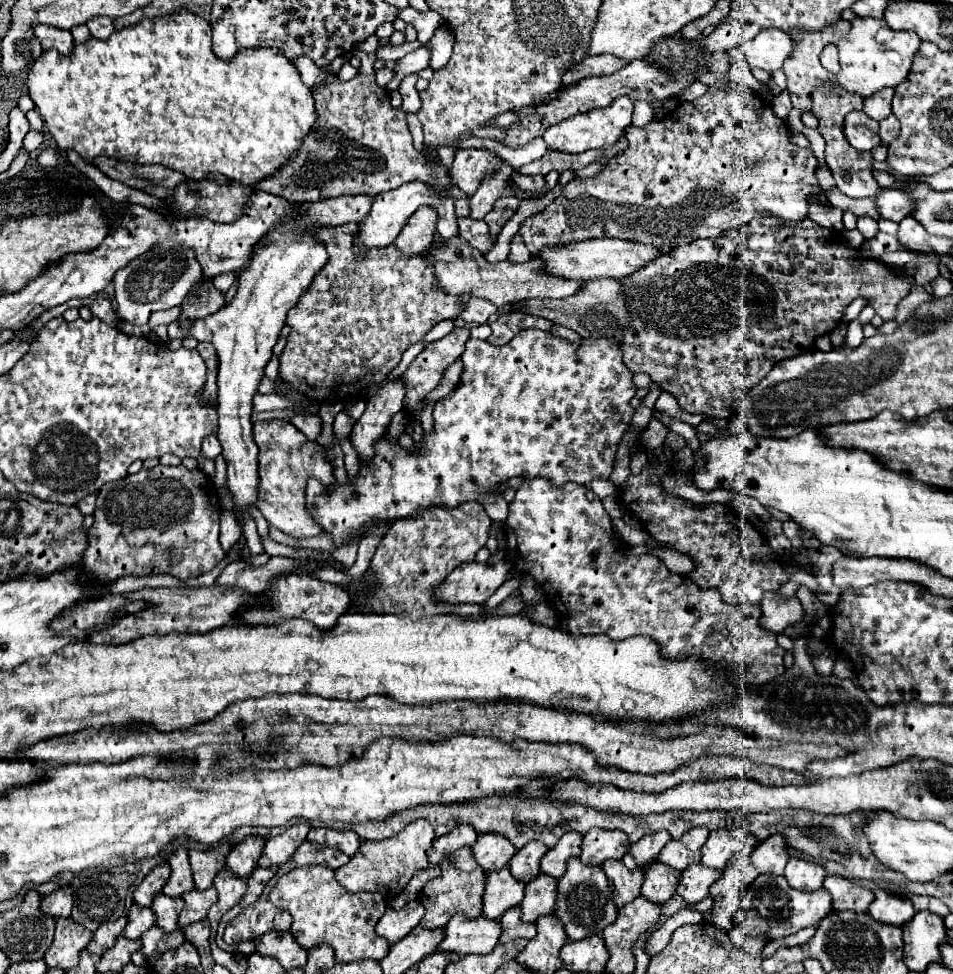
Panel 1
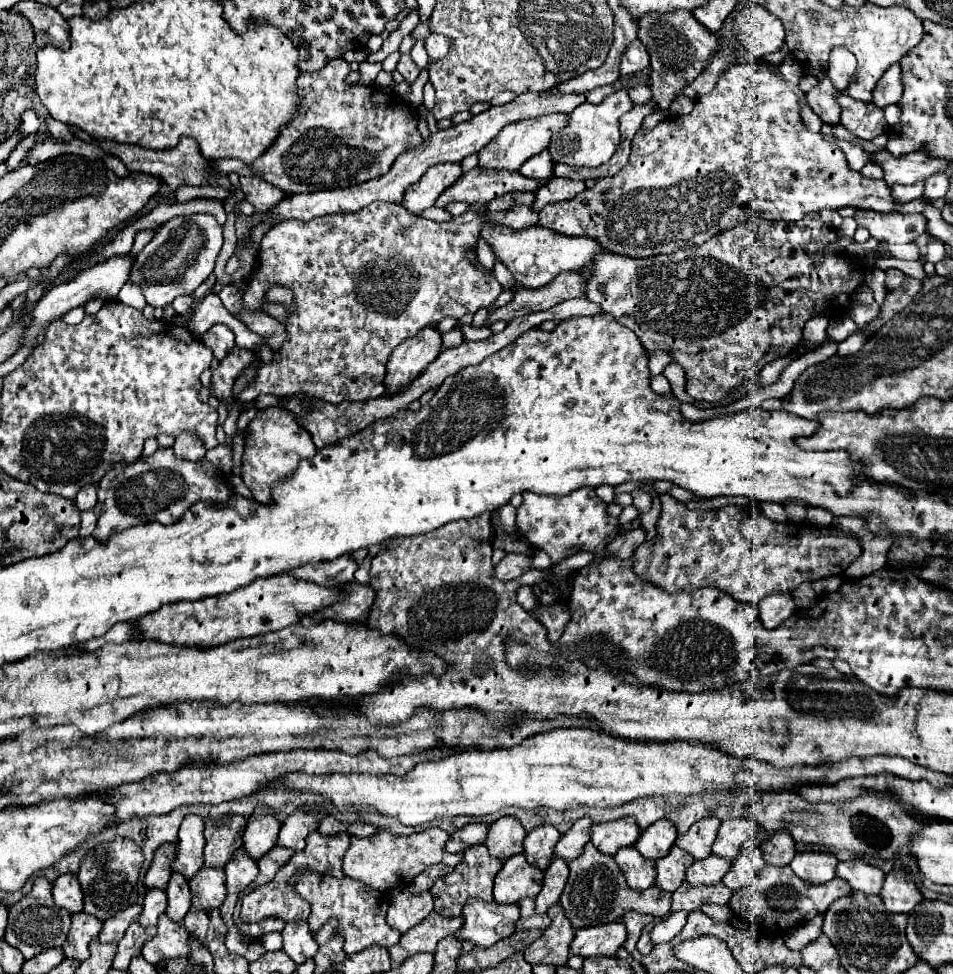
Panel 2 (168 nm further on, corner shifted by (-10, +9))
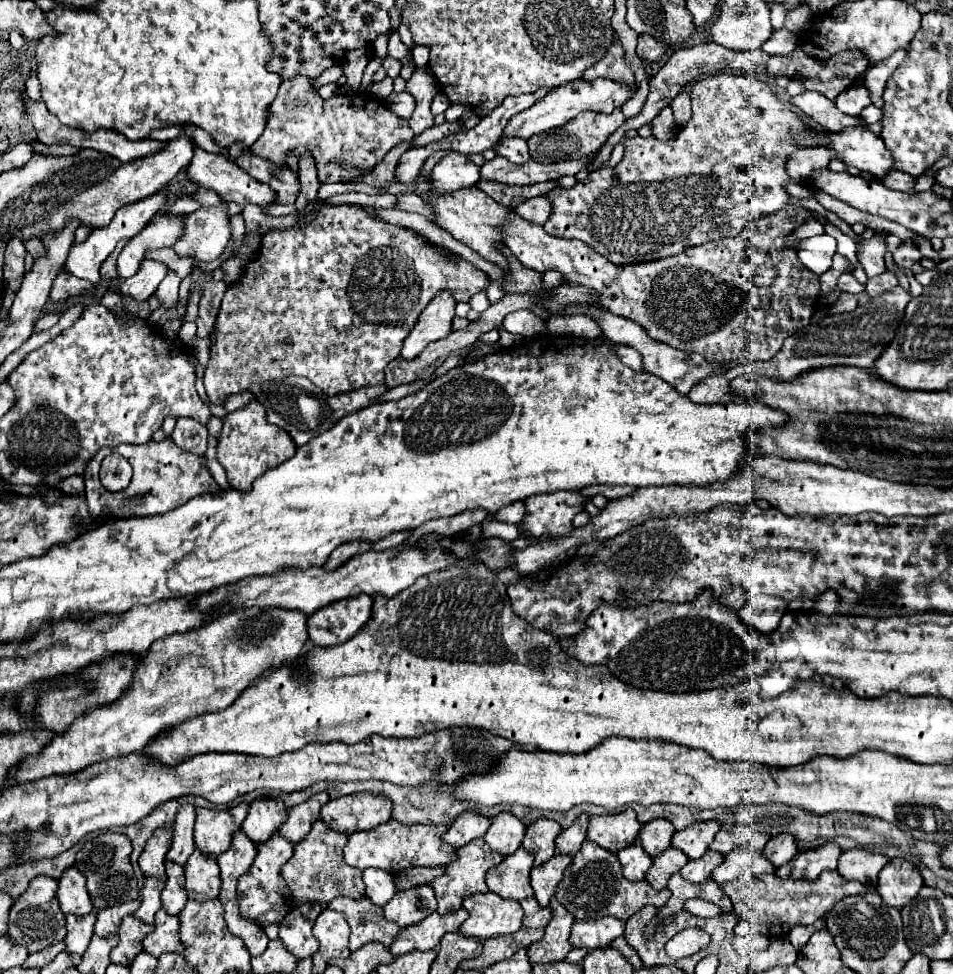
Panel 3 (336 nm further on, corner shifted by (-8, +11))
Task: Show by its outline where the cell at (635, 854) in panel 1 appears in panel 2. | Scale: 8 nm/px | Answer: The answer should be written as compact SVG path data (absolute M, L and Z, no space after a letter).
M659 819L641 833L641 839L635 843L635 847L645 859L657 861L669 853L675 839L677 839L677 829L673 821Z

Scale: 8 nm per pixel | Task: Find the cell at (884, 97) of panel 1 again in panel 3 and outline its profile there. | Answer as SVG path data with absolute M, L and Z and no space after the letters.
M899 49L893 53L889 59L879 61L879 63L875 63L873 67L867 69L867 73L865 73L865 83L863 83L863 85L869 89L873 105L883 107L883 89L885 89L885 85L887 85L887 79L891 77L891 73L898 68L898 65L904 61L906 56L907 50Z

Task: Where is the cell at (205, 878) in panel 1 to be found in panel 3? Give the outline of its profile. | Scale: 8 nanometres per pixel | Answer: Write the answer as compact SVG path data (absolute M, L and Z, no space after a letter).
M239 805L239 825L231 811L197 809L195 821L195 845L207 857L219 857L231 847L233 835L241 829L247 815L247 805Z

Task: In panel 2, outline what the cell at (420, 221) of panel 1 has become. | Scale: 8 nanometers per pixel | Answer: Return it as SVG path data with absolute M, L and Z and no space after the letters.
M475 167L467 171L453 187L449 187L435 205L447 207L453 201L463 201L467 205L487 205L499 195L513 191L537 191L545 183L545 179L527 179L519 171L495 171Z

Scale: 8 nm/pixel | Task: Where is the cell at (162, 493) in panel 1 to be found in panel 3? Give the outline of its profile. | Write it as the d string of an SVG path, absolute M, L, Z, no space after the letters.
M169 437L161 443L149 441L147 445L119 445L119 453L125 457L129 455L129 463L133 467L133 479L127 489L119 493L107 491L99 481L99 463L105 455L109 455L109 449L101 449L87 465L85 469L85 493L87 493L87 507L91 517L103 517L101 513L111 513L115 519L125 519L133 515L157 515L167 513L175 507L181 507L195 495L203 493L219 493L221 487L213 479L211 471L205 467L205 457L181 451Z

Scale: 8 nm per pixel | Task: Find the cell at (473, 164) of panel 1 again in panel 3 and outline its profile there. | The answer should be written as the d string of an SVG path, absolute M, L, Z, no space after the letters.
M601 77L595 79L595 81L579 79L579 81L573 81L573 83L555 87L543 101L537 101L533 107L529 107L525 111L517 113L515 117L511 117L499 141L505 141L507 137L519 137L519 139L529 141L533 135L539 135L539 133L551 131L551 129L555 129L559 125L565 125L575 115L579 115L581 111L587 111L587 109L601 111L601 113L611 113L613 109L621 107L631 95L633 95L633 91L627 85L611 81L611 79L601 79Z

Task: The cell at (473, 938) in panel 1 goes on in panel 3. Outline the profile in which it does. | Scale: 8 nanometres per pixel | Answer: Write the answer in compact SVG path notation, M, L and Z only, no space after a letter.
M475 893L463 899L463 907L467 909L469 917L459 931L467 937L489 939L521 929L523 909L519 901L503 899L495 893Z

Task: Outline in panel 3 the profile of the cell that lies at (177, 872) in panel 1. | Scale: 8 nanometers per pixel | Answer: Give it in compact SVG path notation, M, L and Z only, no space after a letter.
M183 805L177 813L175 827L173 827L173 843L171 843L171 849L167 853L167 859L175 861L181 867L187 863L189 855L195 851L193 825L195 825L195 807Z

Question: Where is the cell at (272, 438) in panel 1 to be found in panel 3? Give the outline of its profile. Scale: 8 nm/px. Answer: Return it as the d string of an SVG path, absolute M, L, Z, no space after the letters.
M251 401L247 407L229 413L223 419L223 431L217 445L217 459L227 469L227 479L237 491L251 491L255 475L265 473L287 461L297 451L295 441L285 429L267 423L265 409L259 401Z

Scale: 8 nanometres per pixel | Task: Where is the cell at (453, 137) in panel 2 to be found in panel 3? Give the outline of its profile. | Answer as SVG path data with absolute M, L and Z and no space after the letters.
M445 121L443 125L433 125L433 127L425 129L421 135L413 137L413 141L411 141L411 147L409 147L409 149L423 147L423 145L431 145L431 143L435 143L435 141L439 141L439 139L443 139L443 137L455 135L455 133L459 133L459 131L463 131L463 125L461 125L459 121L453 121L453 123Z

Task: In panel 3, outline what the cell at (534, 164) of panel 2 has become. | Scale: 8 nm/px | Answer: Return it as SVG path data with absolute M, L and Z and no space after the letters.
M511 137L511 139L505 139L505 141L499 145L497 153L499 153L501 157L509 159L509 161L515 163L515 165L523 165L523 163L531 161L527 141L523 141L523 139L513 139L513 137Z

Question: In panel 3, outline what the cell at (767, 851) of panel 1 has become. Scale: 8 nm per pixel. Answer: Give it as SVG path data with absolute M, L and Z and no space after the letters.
M781 833L781 835L773 837L773 839L765 845L763 855L765 855L775 867L785 865L787 861L791 861L791 859L797 855L795 837L789 835L789 833Z

